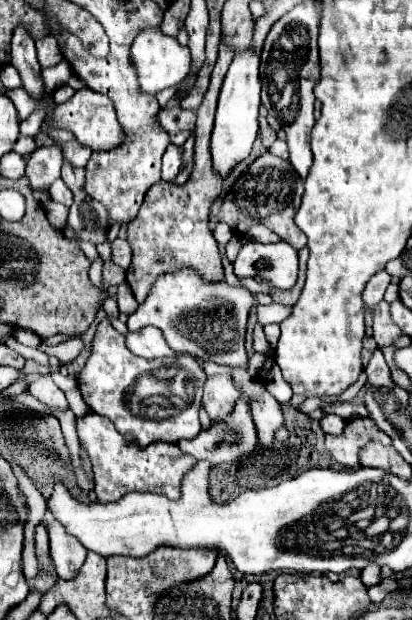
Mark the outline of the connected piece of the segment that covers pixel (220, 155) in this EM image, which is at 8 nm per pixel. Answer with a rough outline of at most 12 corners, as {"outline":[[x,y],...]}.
{"outline":[[239,50],[211,134],[223,178],[259,132],[259,50]]}

